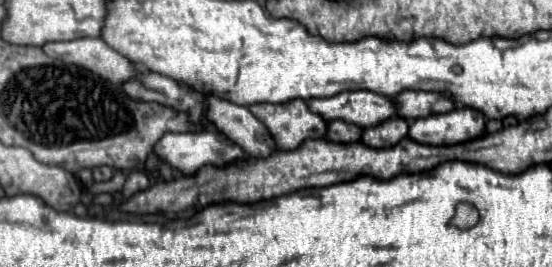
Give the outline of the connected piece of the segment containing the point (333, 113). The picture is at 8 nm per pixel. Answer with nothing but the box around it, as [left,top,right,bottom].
[307,90,397,128]

